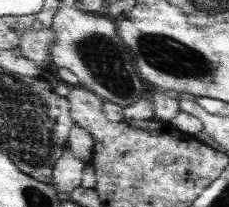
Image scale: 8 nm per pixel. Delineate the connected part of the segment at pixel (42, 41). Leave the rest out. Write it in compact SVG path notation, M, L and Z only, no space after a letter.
M40 29L39 32L22 31L19 49L21 57L29 58L44 70L51 68L50 47L53 43L51 29Z

